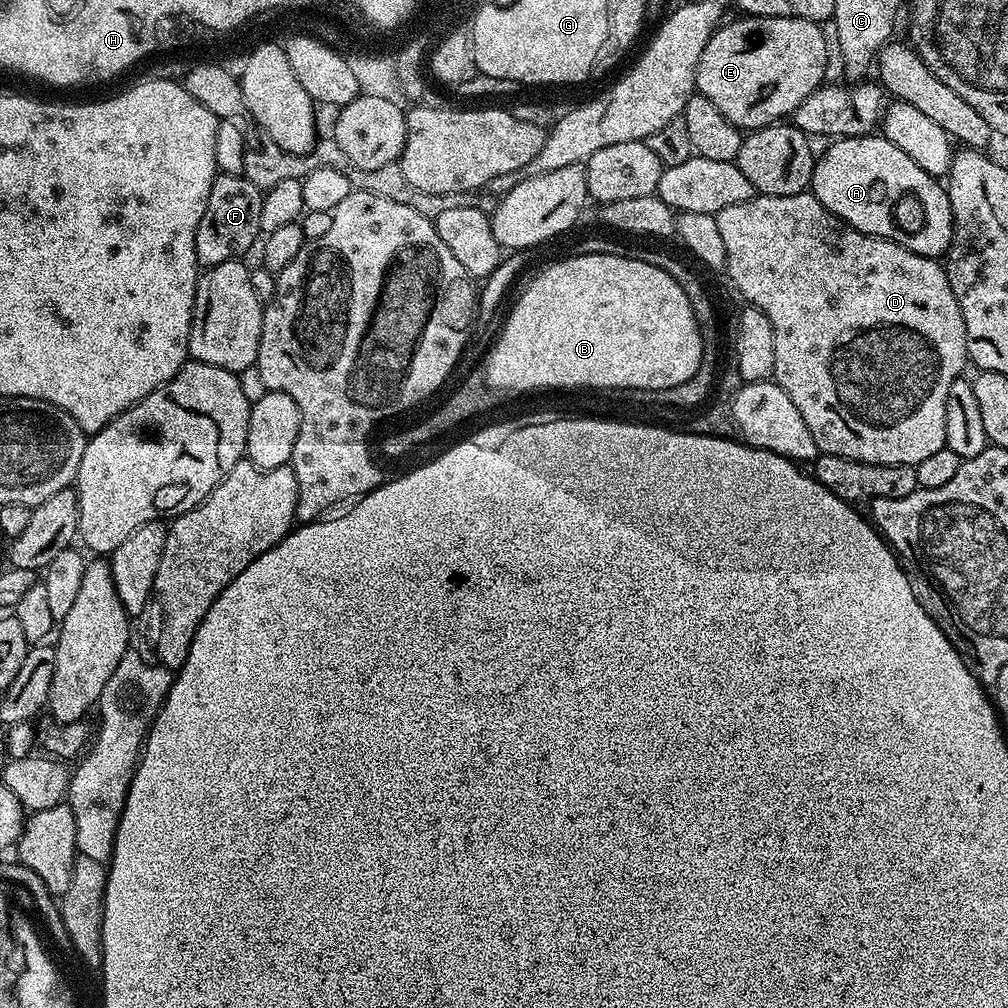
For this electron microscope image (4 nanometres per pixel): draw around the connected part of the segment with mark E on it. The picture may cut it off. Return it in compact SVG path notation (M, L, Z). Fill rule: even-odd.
M750 16L739 19L734 21L733 24L725 23L717 28L713 32L712 37L706 42L706 46L702 50L702 58L696 67L695 91L699 95L710 98L710 102L714 102L714 106L718 106L718 110L722 110L722 114L726 114L726 118L735 128L755 130L765 128L767 124L775 124L791 117L795 113L796 108L802 106L802 102L806 102L806 98L810 98L810 94L814 94L814 90L825 83L824 71L826 70L827 62L826 38L824 37L823 27L814 20L778 18L777 16Z

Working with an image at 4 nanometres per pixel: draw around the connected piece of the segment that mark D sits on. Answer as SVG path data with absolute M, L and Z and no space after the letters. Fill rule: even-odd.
M808 190L793 196L762 196L756 194L746 202L726 206L721 212L715 213L715 218L718 222L718 234L722 234L726 273L728 272L729 278L732 279L733 286L748 299L745 301L751 307L762 310L762 314L766 314L766 318L770 318L770 326L774 330L774 370L772 371L774 383L782 390L786 390L786 394L790 394L790 402L794 402L794 406L798 406L798 414L802 414L802 422L806 422L806 426L810 426L810 434L814 434L817 449L825 456L841 456L847 460L857 460L863 464L911 464L913 466L922 462L922 458L930 458L930 454L942 450L946 446L946 394L950 390L950 382L957 380L964 371L964 365L969 363L966 326L962 318L962 310L954 298L954 290L948 281L945 265L939 259L920 256L917 252L910 251L909 248L904 247L903 243L897 242L895 239L867 236L864 232L851 228L846 221L838 220L830 209L822 206L820 199Z

